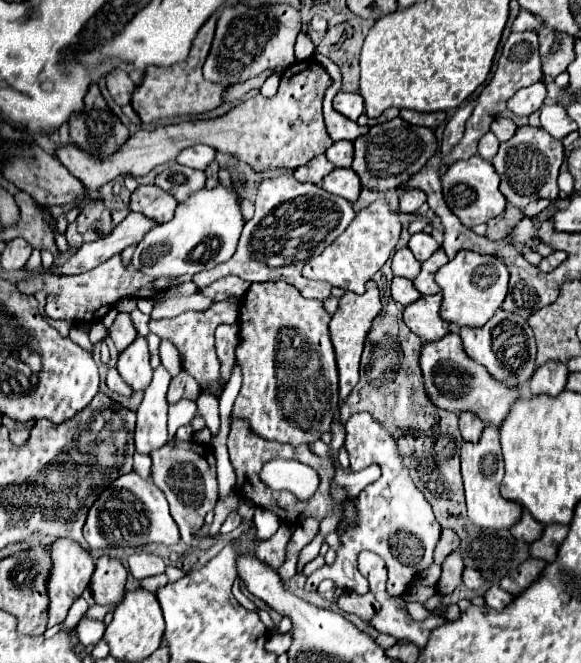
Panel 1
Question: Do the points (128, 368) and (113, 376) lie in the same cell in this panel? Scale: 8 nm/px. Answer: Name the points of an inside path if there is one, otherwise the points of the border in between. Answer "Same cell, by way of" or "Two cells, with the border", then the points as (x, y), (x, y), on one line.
Two cells, with the border (116, 368), (119, 371), (119, 374), (123, 377), (124, 383), (126, 385), (129, 385), (134, 391)

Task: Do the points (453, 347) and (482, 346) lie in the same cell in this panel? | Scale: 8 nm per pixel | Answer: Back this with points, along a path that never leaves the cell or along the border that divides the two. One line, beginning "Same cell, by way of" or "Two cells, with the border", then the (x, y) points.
Two cells, with the border (458, 330), (465, 352), (475, 362), (482, 363), (497, 380), (505, 381), (507, 386), (520, 387)

